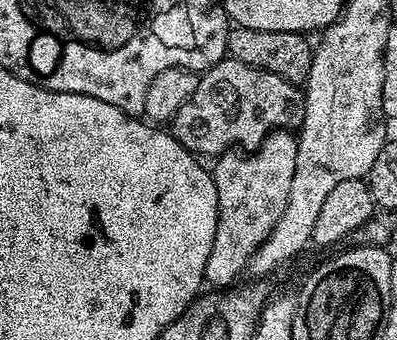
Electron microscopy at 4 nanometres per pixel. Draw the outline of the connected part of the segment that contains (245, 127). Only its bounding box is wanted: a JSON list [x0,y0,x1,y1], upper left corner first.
[171,56,305,156]

